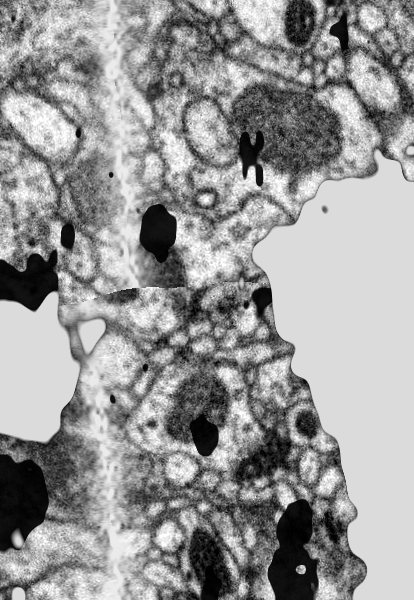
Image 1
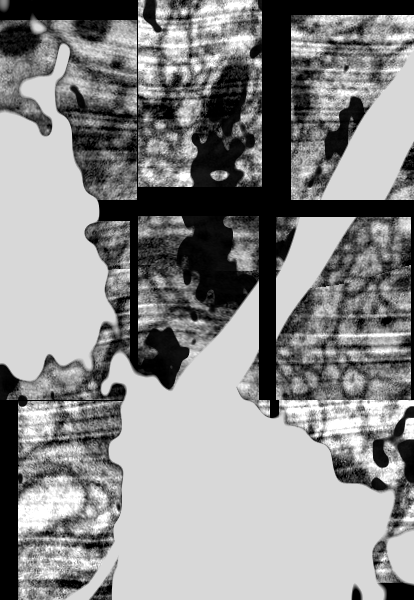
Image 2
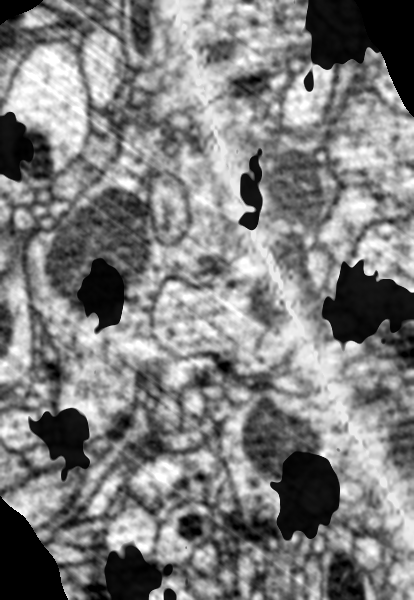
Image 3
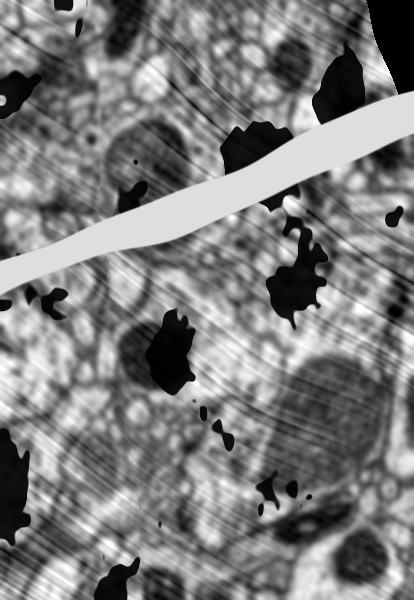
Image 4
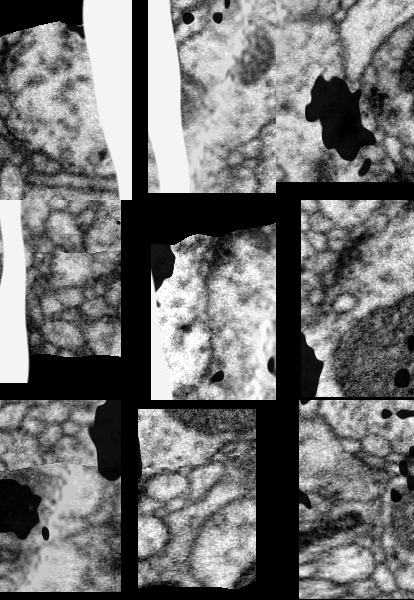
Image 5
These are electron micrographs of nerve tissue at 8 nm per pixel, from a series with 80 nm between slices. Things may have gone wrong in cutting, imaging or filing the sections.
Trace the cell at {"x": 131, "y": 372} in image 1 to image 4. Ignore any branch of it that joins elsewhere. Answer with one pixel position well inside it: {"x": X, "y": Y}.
{"x": 119, "y": 273}

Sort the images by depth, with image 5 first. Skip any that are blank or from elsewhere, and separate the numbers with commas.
5, 4, 2, 3, 1

